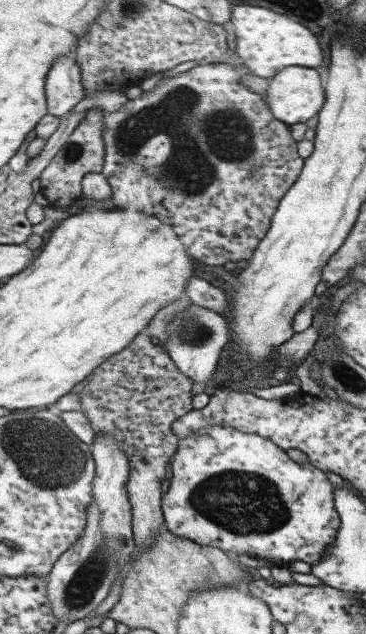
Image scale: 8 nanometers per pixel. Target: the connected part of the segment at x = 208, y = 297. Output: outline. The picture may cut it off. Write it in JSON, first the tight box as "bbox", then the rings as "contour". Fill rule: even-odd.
{"bbox":[185,276,231,315],"contour":[[[197,276],[191,277],[185,296],[189,296],[193,304],[214,310],[218,314],[225,315],[231,310],[231,302],[225,292]]]}

